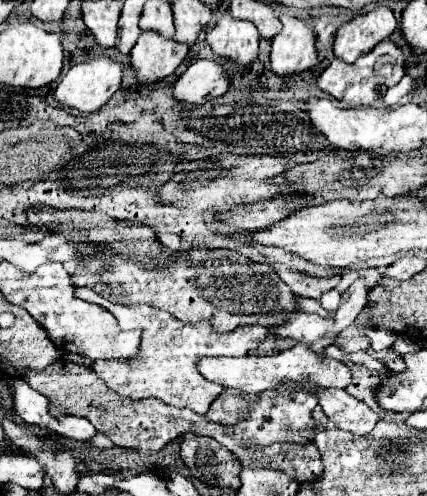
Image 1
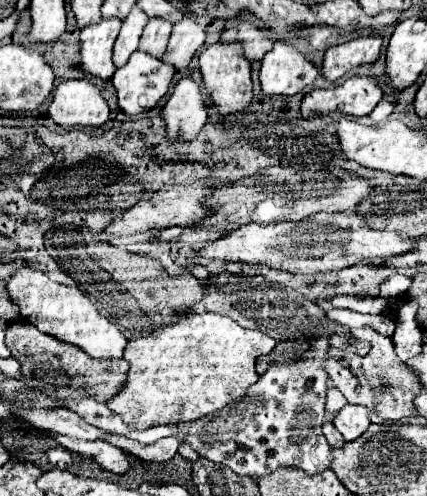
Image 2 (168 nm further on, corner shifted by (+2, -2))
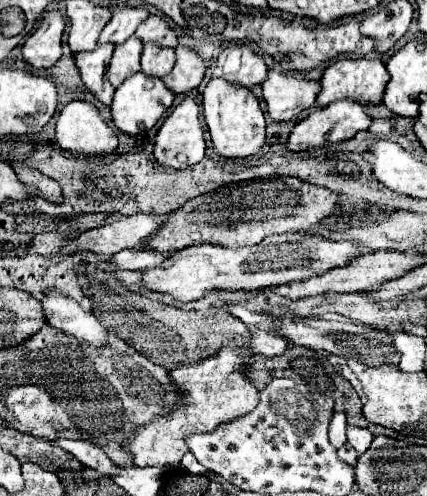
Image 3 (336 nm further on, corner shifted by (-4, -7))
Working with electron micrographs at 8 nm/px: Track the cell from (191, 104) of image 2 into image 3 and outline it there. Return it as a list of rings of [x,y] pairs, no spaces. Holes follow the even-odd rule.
[[[191,97],[183,99],[173,109],[173,113],[165,119],[161,129],[157,131],[157,137],[153,139],[153,145],[155,145],[155,151],[153,151],[155,159],[161,165],[173,167],[173,169],[187,169],[205,157],[205,137],[203,137],[203,127],[199,123],[199,107]]]

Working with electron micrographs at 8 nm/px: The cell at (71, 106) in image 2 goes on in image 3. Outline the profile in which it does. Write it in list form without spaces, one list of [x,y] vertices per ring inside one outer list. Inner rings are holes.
[[[71,101],[57,119],[57,145],[73,155],[111,155],[117,135],[91,103]]]

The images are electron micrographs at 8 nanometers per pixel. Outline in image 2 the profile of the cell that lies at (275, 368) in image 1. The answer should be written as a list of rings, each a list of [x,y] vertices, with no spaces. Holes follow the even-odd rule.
[[[329,386],[329,390],[327,390],[327,412],[337,412],[345,404],[347,404],[347,400],[341,394],[341,390],[337,386]]]

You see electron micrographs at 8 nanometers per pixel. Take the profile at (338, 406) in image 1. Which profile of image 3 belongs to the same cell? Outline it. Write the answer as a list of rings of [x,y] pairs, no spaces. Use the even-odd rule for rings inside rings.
[[[349,427],[349,429],[347,429],[347,441],[349,441],[349,445],[357,451],[357,457],[359,457],[359,455],[363,455],[363,453],[369,449],[369,445],[371,445],[371,441],[373,441],[373,435],[371,435],[369,429]]]

